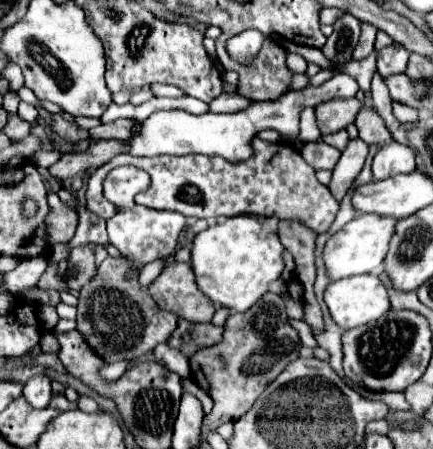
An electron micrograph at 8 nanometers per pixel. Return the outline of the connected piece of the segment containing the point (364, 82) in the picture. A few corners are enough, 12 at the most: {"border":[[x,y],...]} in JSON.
{"border":[[377,51],[361,61],[338,64],[364,92],[370,90],[376,71]]}

